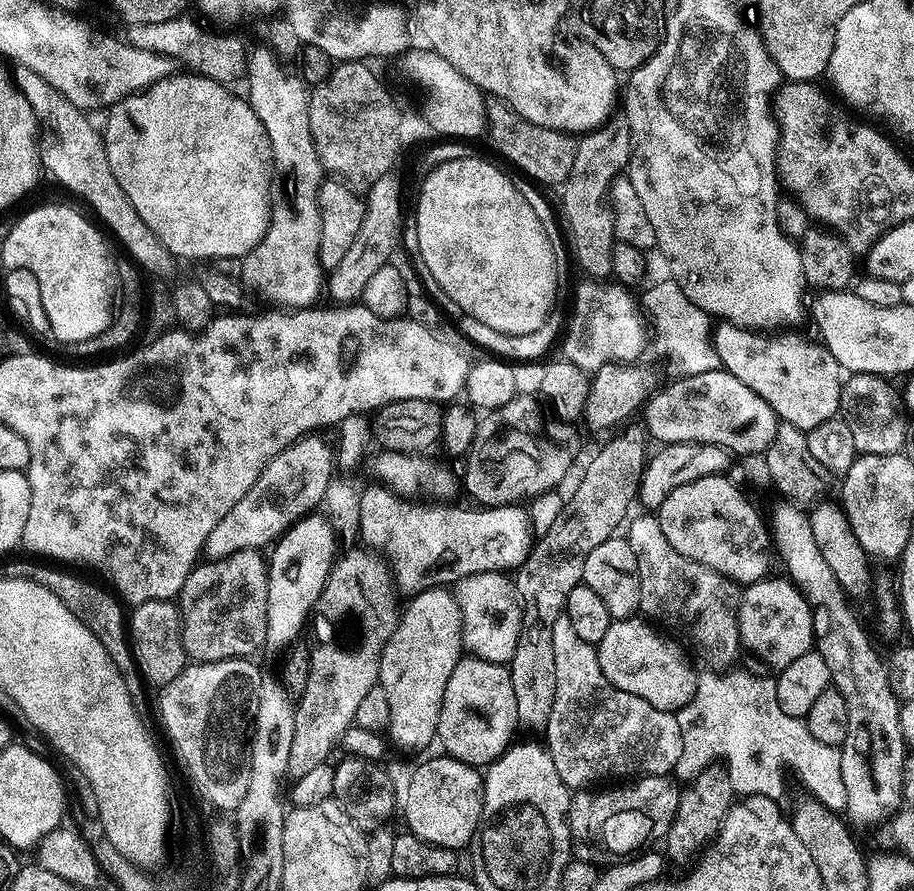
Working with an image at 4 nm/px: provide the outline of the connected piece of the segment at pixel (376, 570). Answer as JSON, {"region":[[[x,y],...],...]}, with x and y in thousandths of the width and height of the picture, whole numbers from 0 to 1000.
{"region":[[[393,613],[394,615],[385,615],[381,621],[373,623],[371,627],[367,630],[361,640],[361,644],[357,649],[357,658],[352,662],[352,667],[348,671],[344,684],[344,690],[339,696],[339,709],[341,705],[341,714],[346,717],[346,724],[340,724],[339,731],[341,737],[339,738],[339,756],[335,761],[335,774],[323,787],[324,805],[322,806],[322,834],[317,836],[317,860],[315,861],[316,872],[323,873],[335,869],[339,864],[344,864],[344,860],[352,860],[360,856],[363,843],[370,840],[375,826],[379,824],[381,817],[384,817],[389,813],[389,802],[392,801],[392,795],[396,792],[396,786],[400,783],[400,779],[405,779],[407,772],[412,771],[416,761],[416,744],[418,743],[418,732],[426,717],[429,715],[429,709],[438,700],[438,694],[440,690],[440,673],[433,670],[435,668],[434,657],[431,654],[430,641],[427,636],[425,629],[420,626],[417,621],[410,617],[404,617],[402,614]]]}

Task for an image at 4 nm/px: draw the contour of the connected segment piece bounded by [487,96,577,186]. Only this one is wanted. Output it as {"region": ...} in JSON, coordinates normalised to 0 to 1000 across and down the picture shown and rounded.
{"region":[[[534,108],[534,140],[536,150],[540,153],[543,166],[565,189],[570,189],[579,203],[588,208],[616,208],[617,201],[628,191],[628,173],[631,158],[623,149],[602,146],[597,141],[584,141],[575,132],[565,127],[554,112],[546,112],[544,108]]]}

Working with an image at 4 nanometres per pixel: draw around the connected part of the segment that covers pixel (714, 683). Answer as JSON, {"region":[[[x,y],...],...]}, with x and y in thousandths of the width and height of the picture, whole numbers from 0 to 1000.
{"region":[[[767,753],[759,783],[751,797],[739,800],[746,819],[746,851],[740,856],[739,874],[757,878],[776,865],[782,853],[801,853],[805,844],[814,844],[814,857],[795,859],[794,862],[802,890],[814,896],[840,893],[852,899],[858,889],[858,862],[863,862],[880,879],[892,901],[911,909],[927,908],[928,891],[926,878],[921,878],[919,841],[895,833],[876,805],[860,801],[860,797],[851,792],[848,762],[822,759],[818,754],[800,759]]]}

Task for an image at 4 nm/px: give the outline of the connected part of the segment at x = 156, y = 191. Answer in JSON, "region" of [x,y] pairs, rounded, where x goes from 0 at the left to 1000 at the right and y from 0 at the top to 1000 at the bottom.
{"region":[[[194,83],[186,88],[165,94],[163,99],[155,103],[148,103],[144,108],[124,117],[117,122],[118,136],[112,139],[112,152],[114,154],[114,167],[116,177],[120,182],[120,191],[125,191],[125,200],[129,200],[129,209],[138,213],[138,222],[147,231],[149,239],[164,254],[164,258],[174,269],[179,273],[182,281],[187,283],[189,288],[201,292],[229,292],[235,294],[248,287],[261,287],[264,290],[271,286],[287,267],[293,257],[295,240],[298,239],[298,165],[295,155],[282,137],[282,128],[272,119],[270,111],[266,107],[257,108],[253,98],[240,94],[233,90],[226,90],[214,83]]]}

